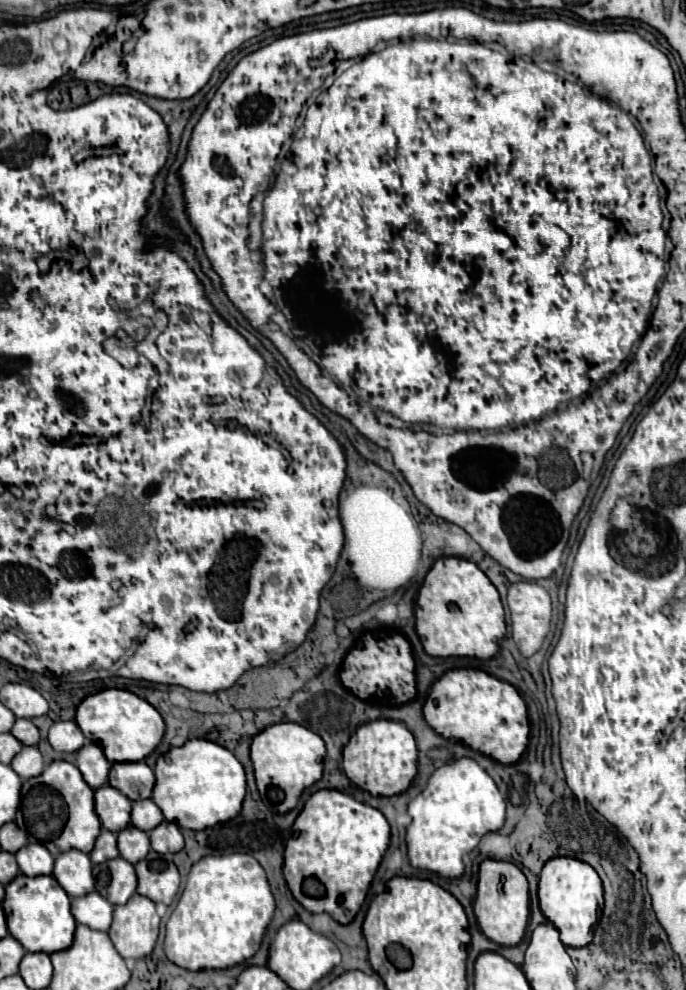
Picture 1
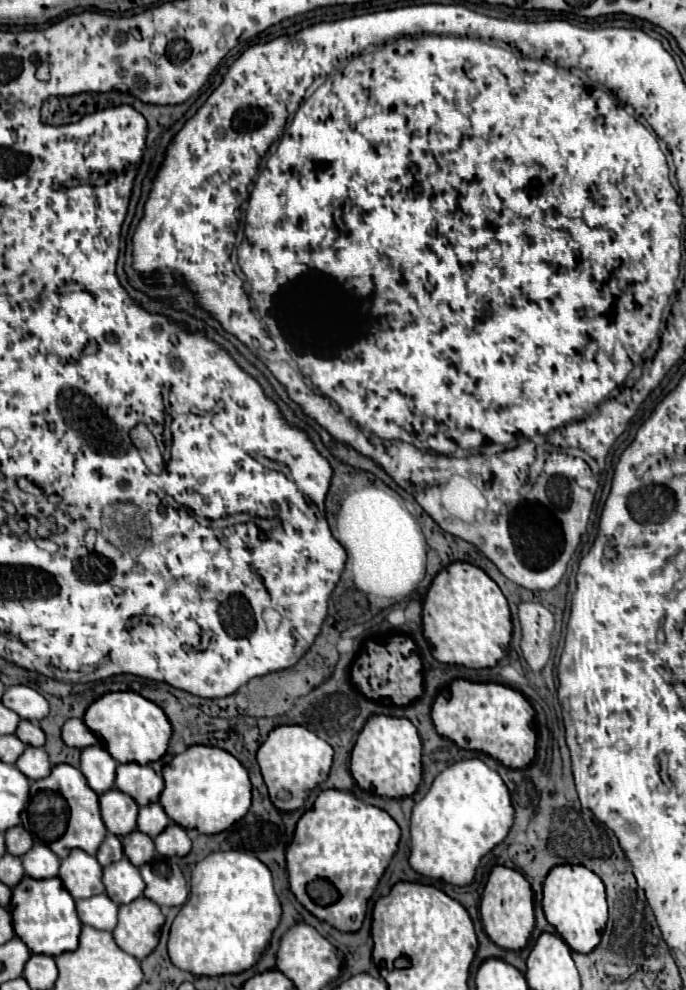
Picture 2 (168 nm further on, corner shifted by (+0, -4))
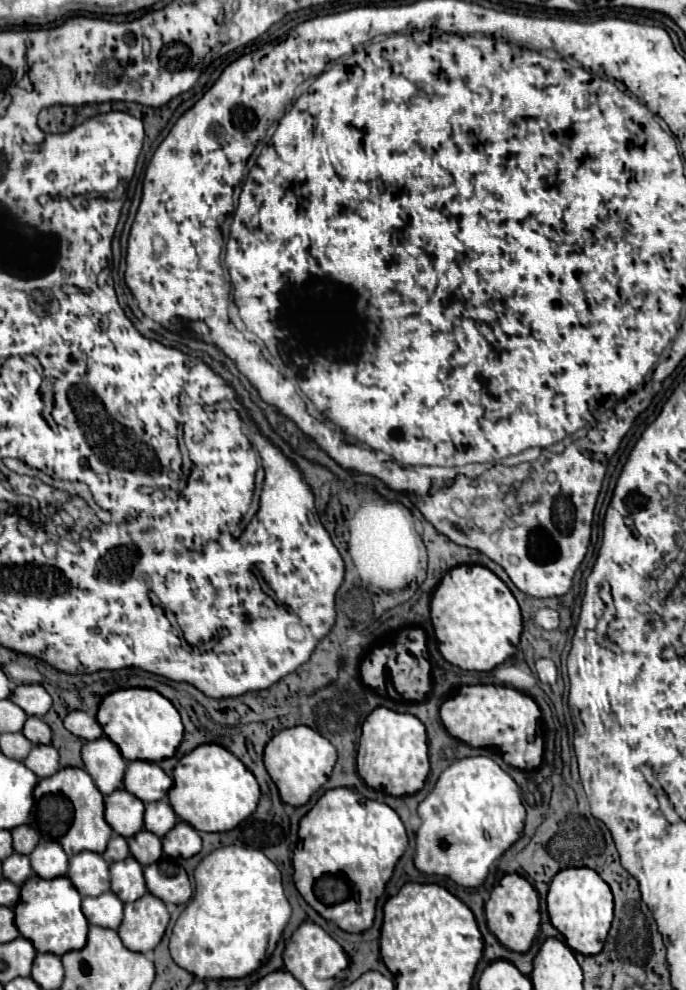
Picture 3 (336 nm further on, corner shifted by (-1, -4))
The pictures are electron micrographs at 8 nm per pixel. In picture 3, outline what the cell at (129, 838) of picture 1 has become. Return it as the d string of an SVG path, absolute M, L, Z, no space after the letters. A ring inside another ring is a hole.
M139 830L139 834L131 836L127 842L129 842L131 856L141 866L149 866L149 864L157 862L161 856L161 840L155 834L151 834L149 830Z

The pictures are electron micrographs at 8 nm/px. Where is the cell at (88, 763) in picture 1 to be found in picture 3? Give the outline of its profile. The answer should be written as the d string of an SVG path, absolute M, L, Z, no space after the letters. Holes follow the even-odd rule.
M97 738L93 742L83 744L83 762L85 770L91 774L95 786L103 796L117 790L123 782L125 760L119 754L119 748L109 738Z

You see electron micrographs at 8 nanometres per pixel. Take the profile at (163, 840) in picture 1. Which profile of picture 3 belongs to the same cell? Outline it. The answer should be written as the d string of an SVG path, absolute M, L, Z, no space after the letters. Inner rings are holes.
M177 822L163 838L163 852L171 858L191 858L201 850L201 838L195 828L185 822Z

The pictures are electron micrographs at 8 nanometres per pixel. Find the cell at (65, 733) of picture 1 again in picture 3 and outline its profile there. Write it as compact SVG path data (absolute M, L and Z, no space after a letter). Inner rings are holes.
M81 710L67 714L67 718L65 718L65 728L67 728L73 736L77 736L77 738L81 738L81 740L87 740L87 742L97 740L97 738L103 736L103 730L101 730L99 722L97 722L93 716L89 716L87 712L81 712Z

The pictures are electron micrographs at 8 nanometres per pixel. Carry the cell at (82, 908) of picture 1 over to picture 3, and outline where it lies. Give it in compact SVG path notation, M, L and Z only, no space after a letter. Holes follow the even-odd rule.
M105 892L101 896L95 898L83 898L83 914L87 914L87 922L101 926L101 928L117 928L123 920L123 902L119 902L119 898L115 898L113 892Z

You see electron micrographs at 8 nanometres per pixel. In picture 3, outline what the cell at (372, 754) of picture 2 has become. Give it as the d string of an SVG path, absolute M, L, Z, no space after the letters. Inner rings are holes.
M375 708L363 722L363 734L357 748L357 772L367 786L391 796L419 792L429 774L425 726L413 714Z

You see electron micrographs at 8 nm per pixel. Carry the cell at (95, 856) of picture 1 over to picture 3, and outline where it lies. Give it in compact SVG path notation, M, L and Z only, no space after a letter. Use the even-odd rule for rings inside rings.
M113 834L109 844L107 844L107 850L103 852L103 858L107 864L113 864L113 862L119 862L123 858L129 856L129 846L127 846L127 840L119 834Z

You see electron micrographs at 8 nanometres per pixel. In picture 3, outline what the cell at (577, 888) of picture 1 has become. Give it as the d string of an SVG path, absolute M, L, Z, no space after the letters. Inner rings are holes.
M565 868L549 884L547 910L551 924L565 936L567 946L581 954L597 954L613 920L613 896L605 880L591 868Z

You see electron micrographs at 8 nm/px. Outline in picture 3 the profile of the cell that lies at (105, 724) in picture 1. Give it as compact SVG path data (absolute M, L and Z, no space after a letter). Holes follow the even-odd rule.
M127 688L105 696L97 710L97 722L105 736L119 746L125 760L159 762L171 758L183 736L183 724L175 706L149 688Z

